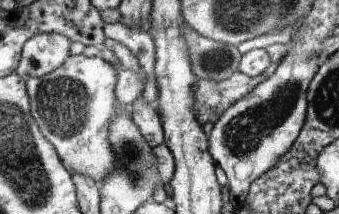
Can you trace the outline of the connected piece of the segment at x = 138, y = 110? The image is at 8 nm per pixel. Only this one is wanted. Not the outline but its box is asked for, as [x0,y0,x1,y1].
[131,92,165,149]

